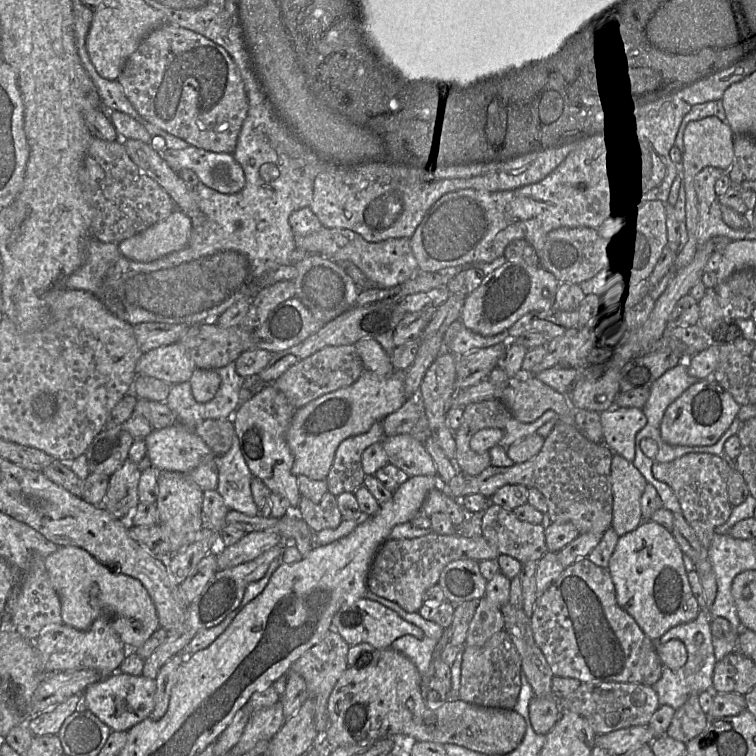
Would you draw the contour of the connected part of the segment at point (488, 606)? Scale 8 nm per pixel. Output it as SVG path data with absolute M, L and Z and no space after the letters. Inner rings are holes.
M484 596L478 601L469 624L465 645L482 646L491 636L503 629L504 619L500 609Z

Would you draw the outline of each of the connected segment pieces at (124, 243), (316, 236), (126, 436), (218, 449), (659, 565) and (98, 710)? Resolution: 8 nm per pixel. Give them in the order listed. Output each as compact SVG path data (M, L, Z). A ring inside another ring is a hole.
M175 209L165 220L119 242L119 250L131 260L151 262L185 248L192 227L190 218Z
M310 207L294 211L289 216L289 224L296 248L306 250L310 254L320 254L334 260L336 263L352 262L374 286L393 288L410 280L420 272L409 238L392 238L381 242L368 242L349 229L325 227Z
M122 425L104 428L84 453L89 472L111 476L129 459L133 441L133 437Z
M207 419L197 427L196 433L211 451L219 456L230 449L234 440L235 429L231 419Z
M644 520L635 530L619 537L615 550L612 556L610 557L608 571L610 573L612 582L615 587L617 603L621 608L623 608L628 614L630 614L633 617L633 619L636 621L636 623L639 625L642 631L653 642L658 642L662 635L672 627L693 621L699 614L700 607L693 595L691 586L687 578L687 571L683 563L683 554L684 553L682 552L681 548L679 547L677 541L675 540L670 531L668 531L665 527L652 520Z
M117 671L85 688L82 692L83 706L112 731L128 732L133 726L150 717L154 709L155 689L154 679Z

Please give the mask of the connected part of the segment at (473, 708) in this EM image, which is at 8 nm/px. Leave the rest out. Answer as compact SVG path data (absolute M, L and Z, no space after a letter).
M389 647L375 650L369 657L366 666L344 671L328 699L329 726L321 738L332 748L389 736L405 736L408 742L456 744L486 755L509 754L521 744L526 722L514 709L482 707L462 700L431 709L422 692L421 675L407 656Z

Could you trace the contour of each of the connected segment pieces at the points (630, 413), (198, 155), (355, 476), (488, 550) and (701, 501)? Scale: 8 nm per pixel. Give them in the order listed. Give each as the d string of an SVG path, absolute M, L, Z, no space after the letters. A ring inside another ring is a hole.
M613 406L600 412L602 443L614 454L632 462L635 458L637 433L647 424L647 418L640 408Z
M188 147L184 150L165 149L162 157L175 172L190 169L204 186L220 193L236 194L245 186L244 171L233 154Z
M376 421L367 432L343 440L336 450L333 464L326 478L328 491L338 496L345 492L354 493L357 488L364 486L366 474L362 467L362 454L367 447L381 442L383 438L383 421Z
M430 533L413 539L387 539L372 561L367 587L375 595L397 603L407 612L419 612L424 604L424 592L437 585L441 571L447 564L464 558L477 562L494 560L498 555L497 549L483 535L466 537Z
M687 453L671 462L656 463L652 466L653 476L668 484L674 491L679 500L683 517L694 530L702 545L701 557L693 564L700 579L708 609L713 605L717 594L716 578L708 549L715 534L714 529L724 524L732 512L733 507L730 505L727 495L731 463L732 461L723 455Z

